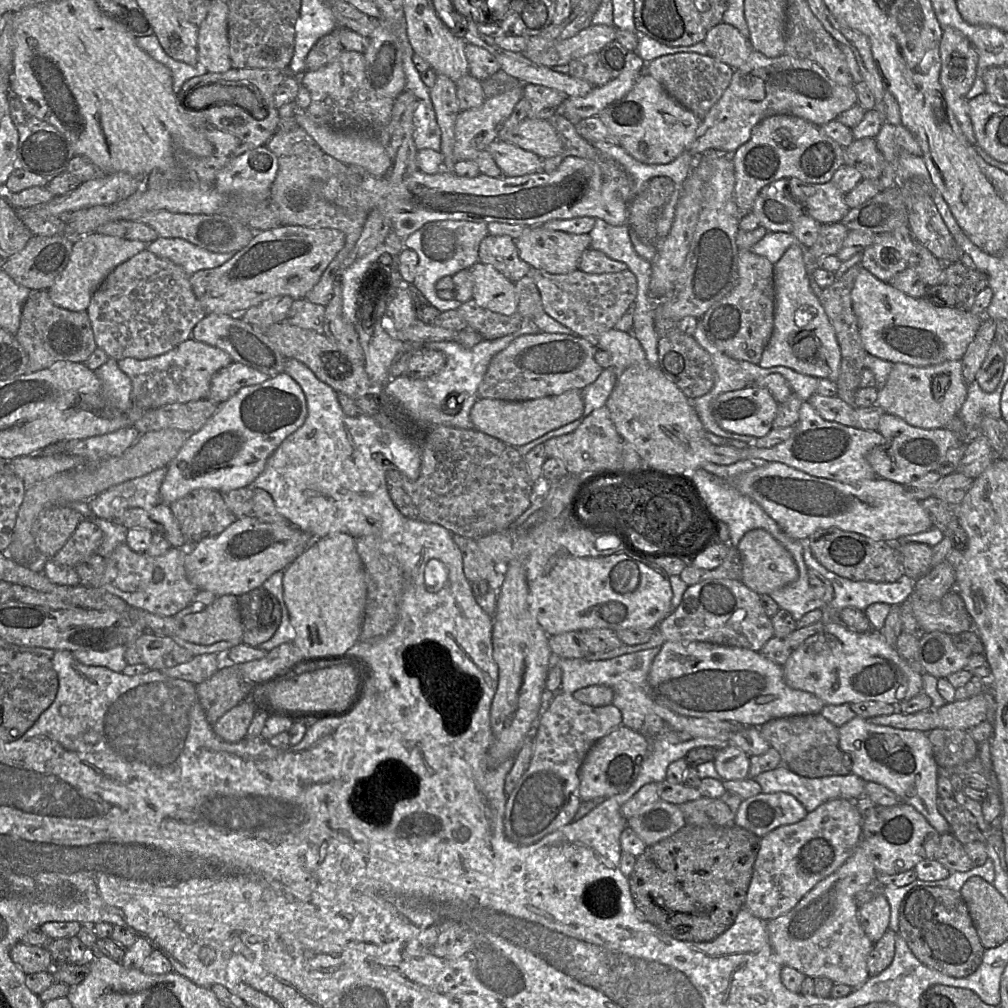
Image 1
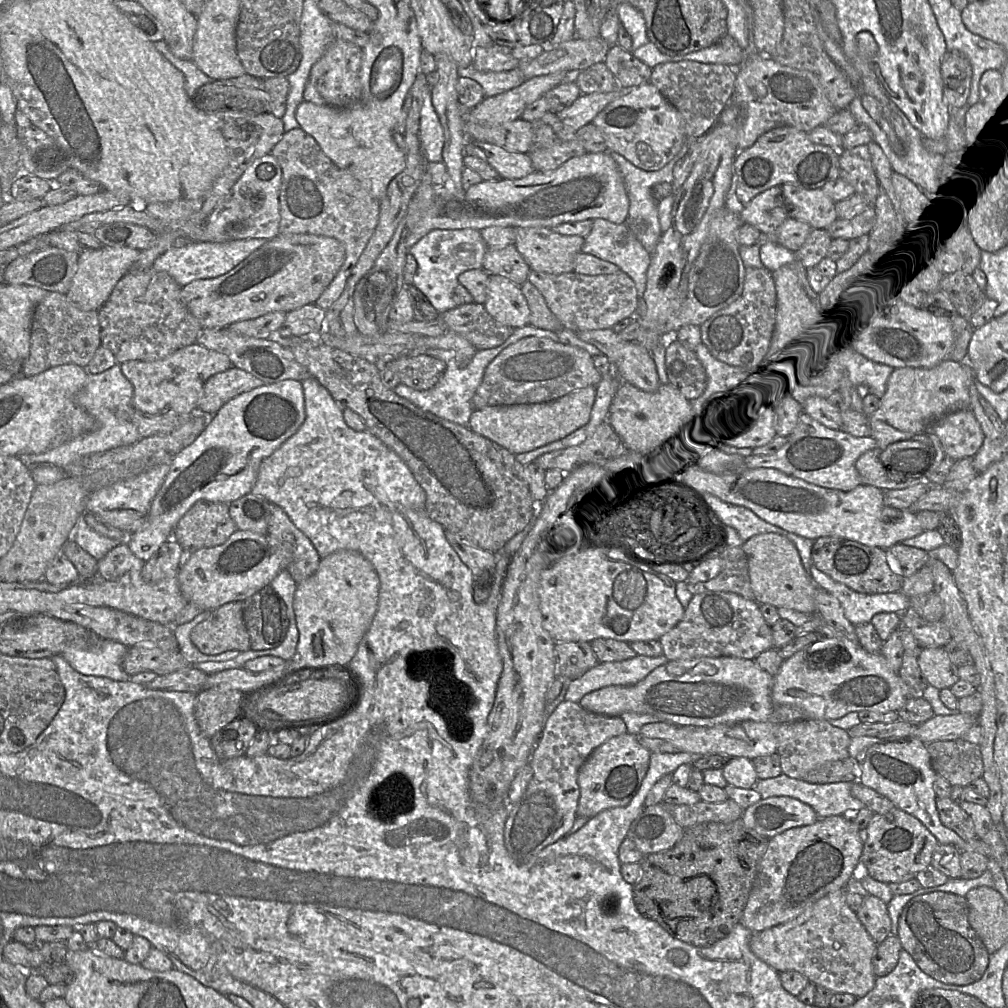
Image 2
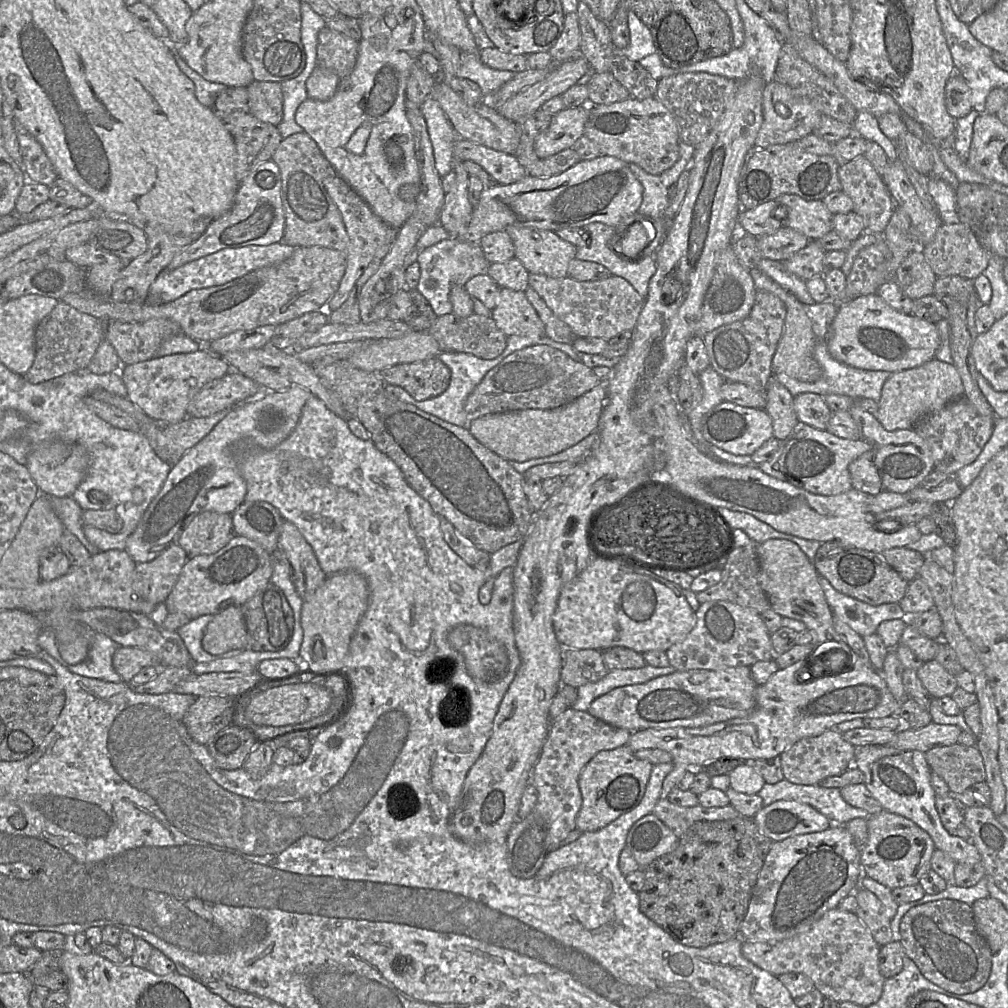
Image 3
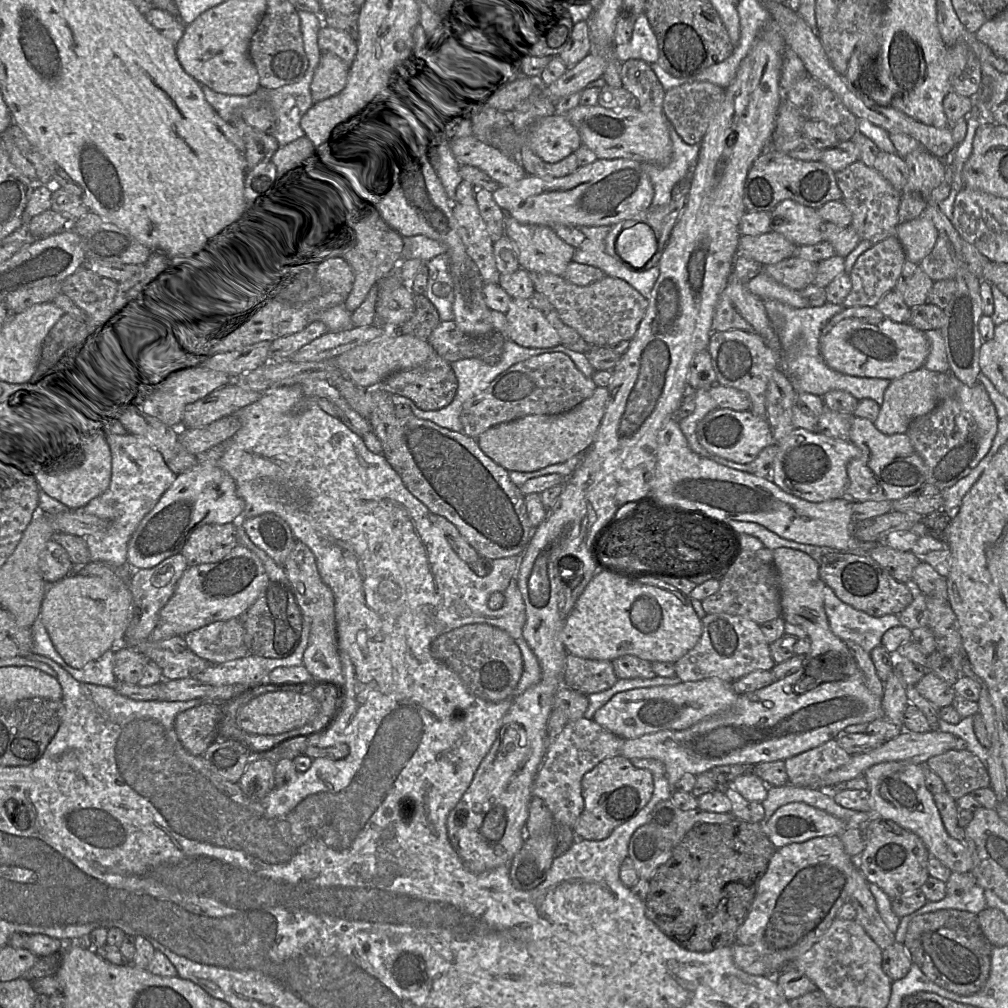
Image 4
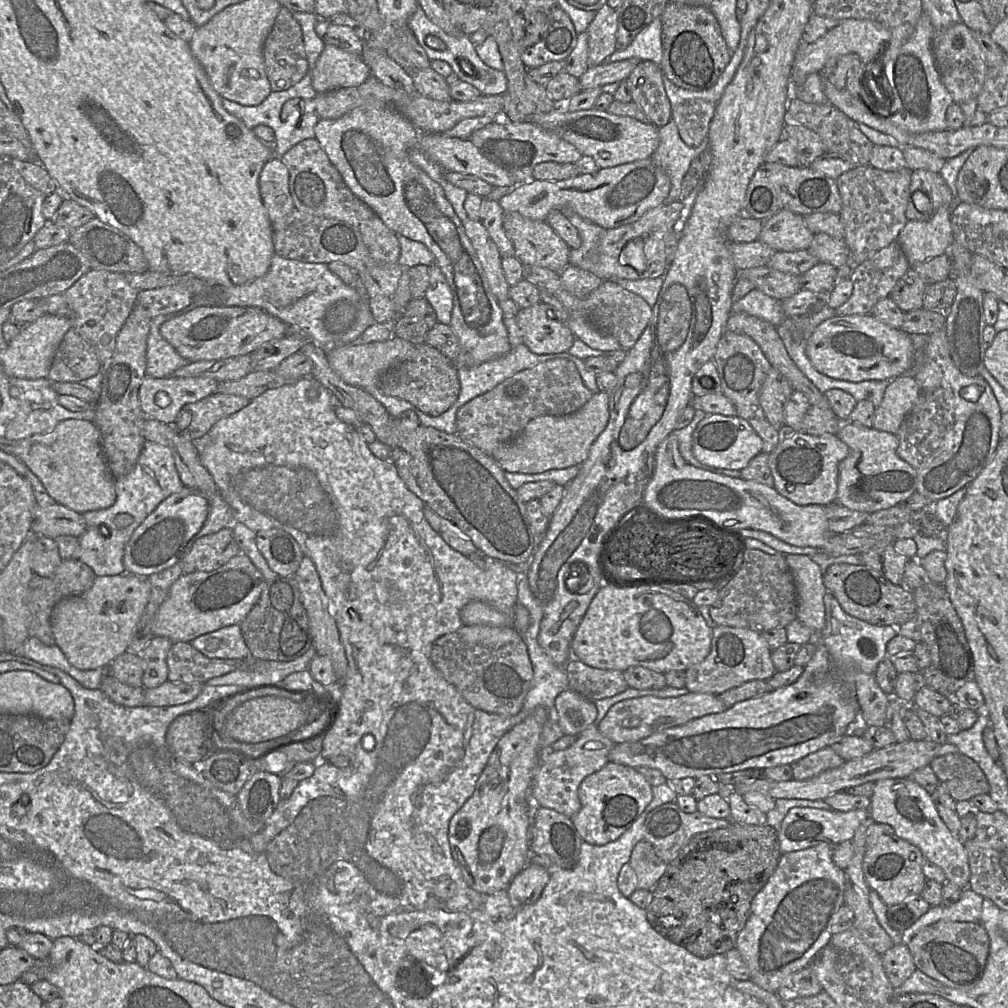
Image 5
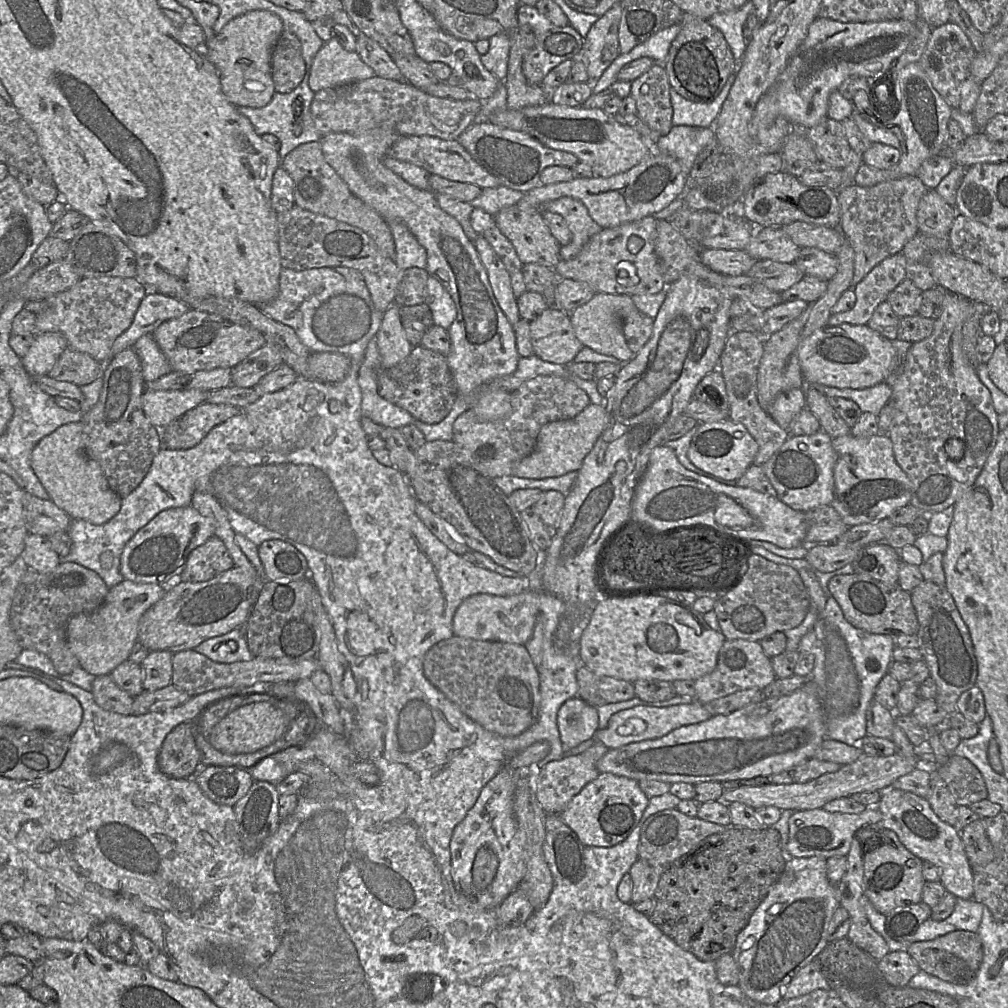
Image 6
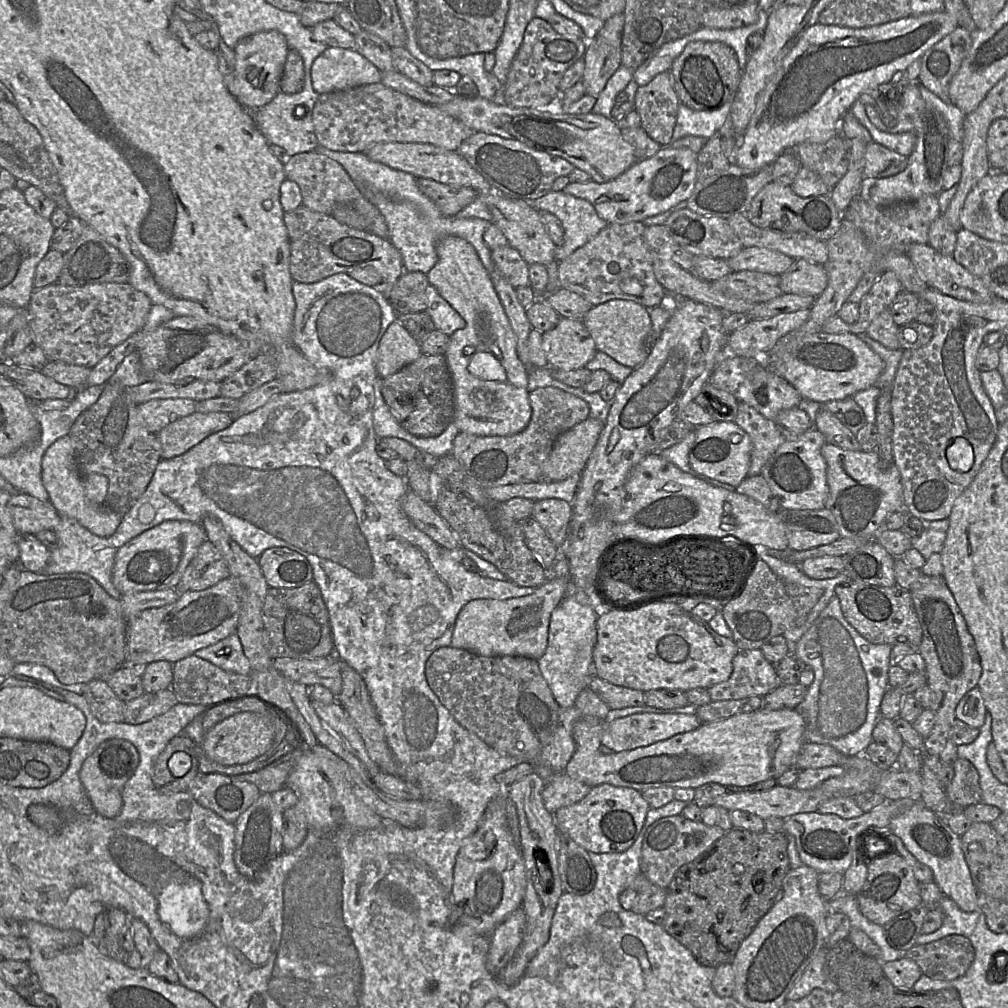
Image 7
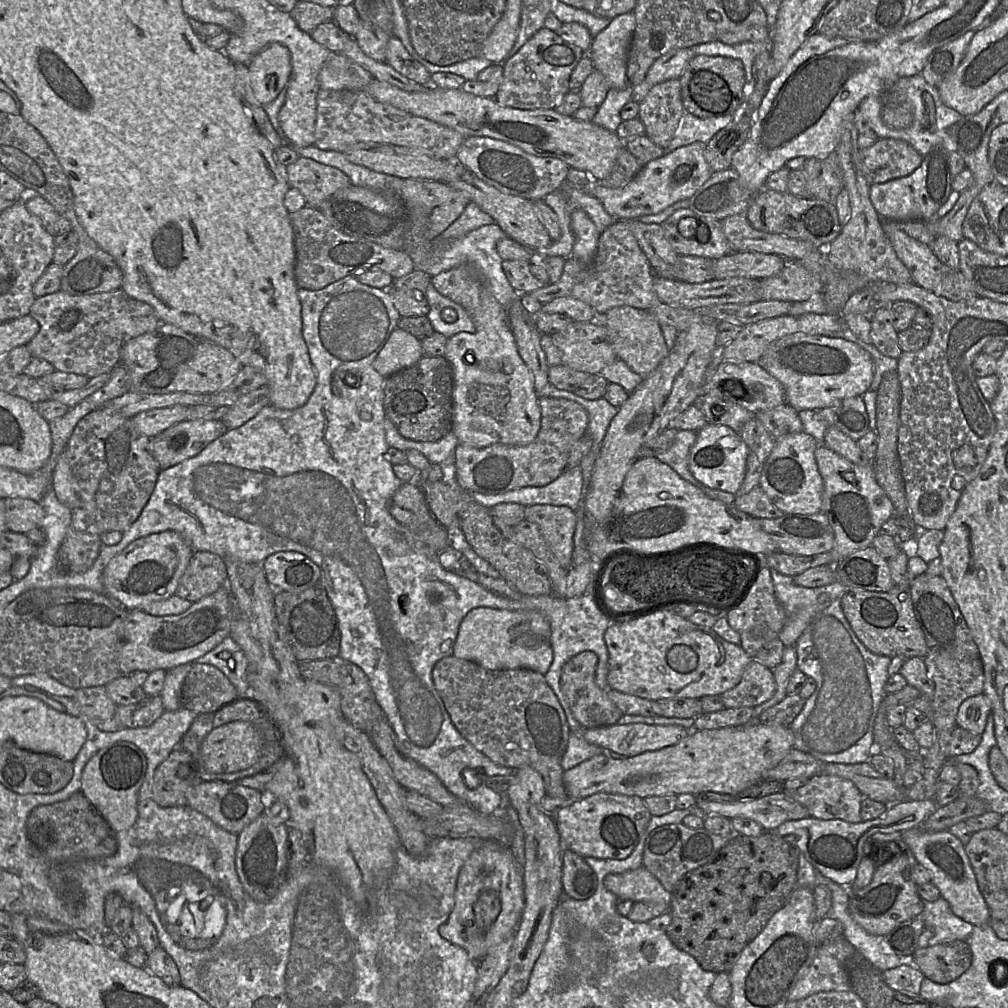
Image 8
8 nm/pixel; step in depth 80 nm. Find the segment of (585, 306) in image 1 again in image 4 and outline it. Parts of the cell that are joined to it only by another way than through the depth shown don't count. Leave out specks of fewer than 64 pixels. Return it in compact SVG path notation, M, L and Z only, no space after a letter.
M529 271L529 277L535 292L543 294L557 311L560 319L575 329L580 337L590 346L614 346L621 341L631 341L648 308L648 299L641 295L626 281L606 276L586 286L578 286L567 281L563 276L548 272Z

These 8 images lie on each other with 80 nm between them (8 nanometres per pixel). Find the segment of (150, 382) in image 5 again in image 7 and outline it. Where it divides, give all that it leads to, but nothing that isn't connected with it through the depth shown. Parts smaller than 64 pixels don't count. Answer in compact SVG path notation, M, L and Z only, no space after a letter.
M188 398L153 399L139 406L139 413L147 429L158 434L179 418L195 412L197 402Z

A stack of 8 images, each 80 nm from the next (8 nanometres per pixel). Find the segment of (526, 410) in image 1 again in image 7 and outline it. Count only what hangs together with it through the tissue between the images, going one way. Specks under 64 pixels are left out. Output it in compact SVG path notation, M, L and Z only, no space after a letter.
M589 416L561 434L542 466L541 481L563 480L580 473L591 455L604 424Z

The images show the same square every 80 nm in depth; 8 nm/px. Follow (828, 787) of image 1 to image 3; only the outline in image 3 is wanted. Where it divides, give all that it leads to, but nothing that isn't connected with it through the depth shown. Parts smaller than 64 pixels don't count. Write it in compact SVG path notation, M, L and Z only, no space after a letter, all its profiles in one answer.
M785 778L774 784L765 783L759 795L764 806L778 800L795 800L808 804L837 825L845 826L855 818L868 819L870 815L845 802L838 788L795 784Z

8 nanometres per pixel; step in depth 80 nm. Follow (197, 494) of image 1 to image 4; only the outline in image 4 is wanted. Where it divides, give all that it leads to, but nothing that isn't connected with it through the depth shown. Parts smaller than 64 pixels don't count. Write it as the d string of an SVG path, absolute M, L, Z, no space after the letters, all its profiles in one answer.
M235 523L205 524L191 532L181 553L188 566L215 563L238 544Z

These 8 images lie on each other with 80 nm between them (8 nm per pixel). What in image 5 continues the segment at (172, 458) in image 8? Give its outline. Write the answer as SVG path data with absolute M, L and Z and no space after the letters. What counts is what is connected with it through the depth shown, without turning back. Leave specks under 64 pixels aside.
M215 392L198 402L185 405L173 426L195 442L219 420L240 411L249 402L243 396Z

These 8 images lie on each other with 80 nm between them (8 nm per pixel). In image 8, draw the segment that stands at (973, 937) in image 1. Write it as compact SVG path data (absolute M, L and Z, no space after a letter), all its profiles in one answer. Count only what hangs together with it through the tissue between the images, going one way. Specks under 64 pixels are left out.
M964 940L951 941L917 948L910 961L928 979L939 984L947 984L969 969L972 951Z

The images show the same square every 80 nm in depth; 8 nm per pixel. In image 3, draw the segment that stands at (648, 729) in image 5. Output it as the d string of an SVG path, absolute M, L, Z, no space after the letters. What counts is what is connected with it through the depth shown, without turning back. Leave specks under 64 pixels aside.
M749 666L722 670L675 670L642 684L620 686L595 698L588 712L631 733L646 728L700 727L749 715L758 685Z

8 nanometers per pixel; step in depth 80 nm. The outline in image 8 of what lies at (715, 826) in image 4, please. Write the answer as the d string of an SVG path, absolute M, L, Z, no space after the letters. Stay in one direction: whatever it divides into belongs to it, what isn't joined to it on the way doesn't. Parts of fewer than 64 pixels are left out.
M775 832L758 836L733 834L707 864L688 872L671 893L671 922L666 934L680 950L690 954L699 965L714 973L730 972L742 950L780 910L798 886L799 849Z

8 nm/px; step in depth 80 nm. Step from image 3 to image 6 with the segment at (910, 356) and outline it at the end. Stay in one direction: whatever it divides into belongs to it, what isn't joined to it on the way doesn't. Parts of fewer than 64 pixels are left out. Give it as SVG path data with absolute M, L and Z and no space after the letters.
M848 323L827 325L805 338L798 346L798 360L807 385L838 389L864 389L878 385L900 367L900 356L891 340L868 325Z

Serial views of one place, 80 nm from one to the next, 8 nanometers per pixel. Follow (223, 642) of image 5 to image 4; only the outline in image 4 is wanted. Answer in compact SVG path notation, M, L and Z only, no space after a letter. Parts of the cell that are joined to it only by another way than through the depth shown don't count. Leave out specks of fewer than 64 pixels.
M216 621L197 630L191 631L183 637L188 647L198 657L212 664L223 663L249 655L249 649L245 645L226 652L213 652L208 649L208 645L217 640L223 624L224 622L222 621Z

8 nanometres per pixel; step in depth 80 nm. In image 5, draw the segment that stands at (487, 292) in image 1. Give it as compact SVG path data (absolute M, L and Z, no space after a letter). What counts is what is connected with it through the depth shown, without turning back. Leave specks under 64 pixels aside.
M544 303L520 308L515 318L523 344L535 354L567 352L575 340L567 323L560 320L555 310Z

